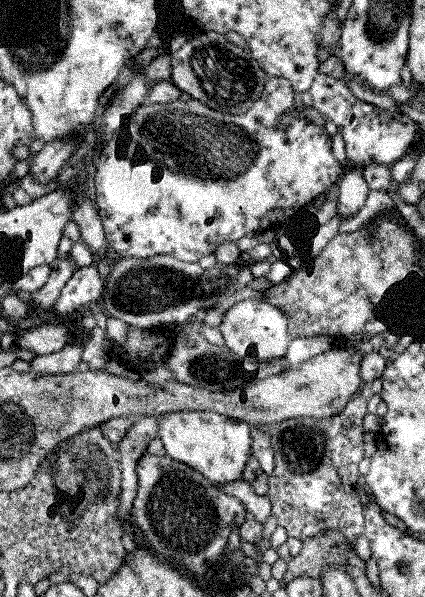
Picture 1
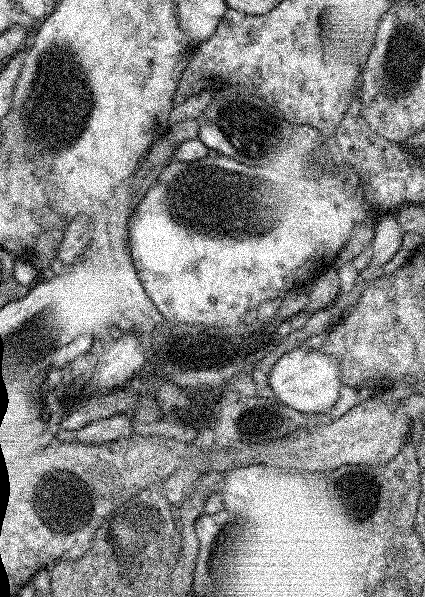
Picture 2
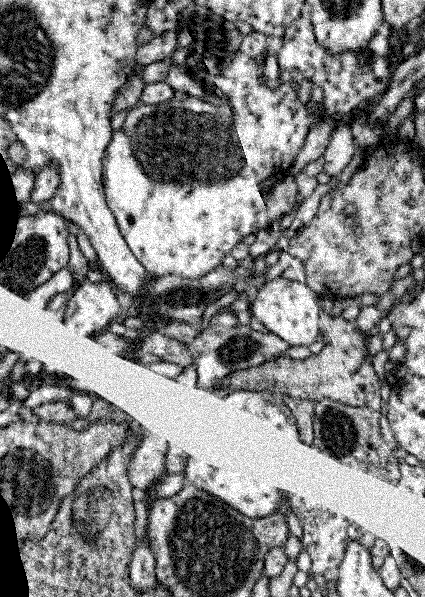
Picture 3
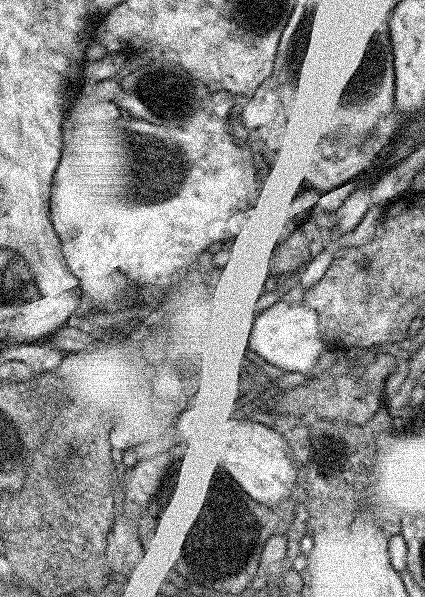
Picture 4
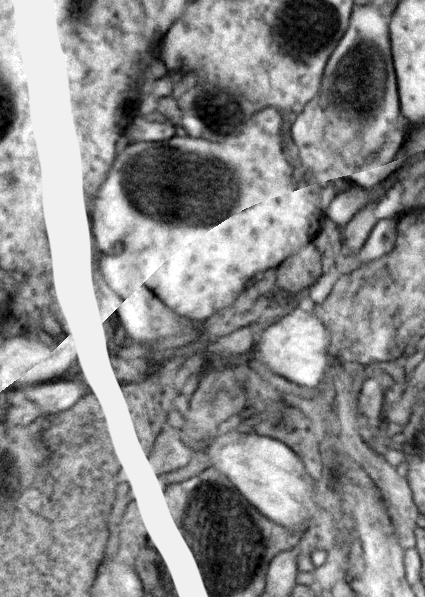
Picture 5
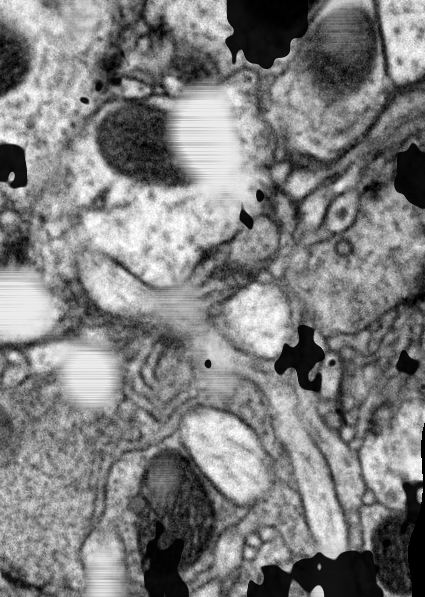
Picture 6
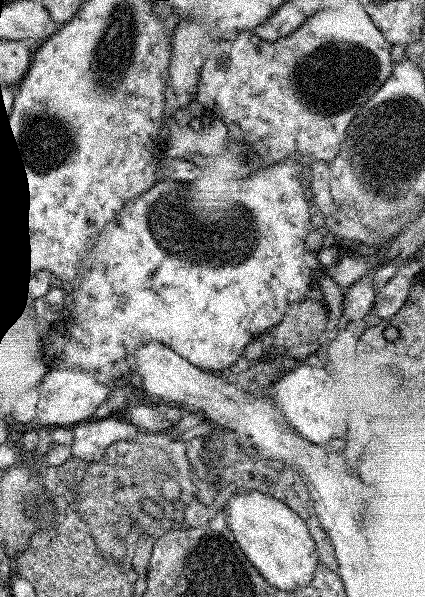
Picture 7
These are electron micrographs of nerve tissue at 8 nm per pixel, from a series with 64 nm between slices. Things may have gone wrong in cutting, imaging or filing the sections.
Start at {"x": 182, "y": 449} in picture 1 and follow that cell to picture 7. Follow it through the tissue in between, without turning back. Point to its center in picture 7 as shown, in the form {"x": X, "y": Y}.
{"x": 274, "y": 539}

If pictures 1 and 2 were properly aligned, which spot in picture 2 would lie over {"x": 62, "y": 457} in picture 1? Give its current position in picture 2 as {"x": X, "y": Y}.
{"x": 120, "y": 523}

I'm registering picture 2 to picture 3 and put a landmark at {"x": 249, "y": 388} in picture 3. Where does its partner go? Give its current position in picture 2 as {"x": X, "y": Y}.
{"x": 262, "y": 461}

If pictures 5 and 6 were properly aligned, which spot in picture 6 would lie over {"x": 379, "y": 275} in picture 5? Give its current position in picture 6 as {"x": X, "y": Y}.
{"x": 340, "y": 248}

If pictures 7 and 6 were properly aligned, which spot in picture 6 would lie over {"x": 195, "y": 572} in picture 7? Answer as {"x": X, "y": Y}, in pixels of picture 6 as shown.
{"x": 152, "y": 490}

